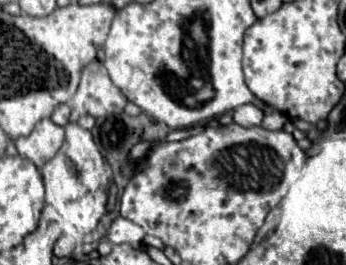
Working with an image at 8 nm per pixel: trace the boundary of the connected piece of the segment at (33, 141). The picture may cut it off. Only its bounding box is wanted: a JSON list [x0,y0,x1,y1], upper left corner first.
[16,118,64,168]

